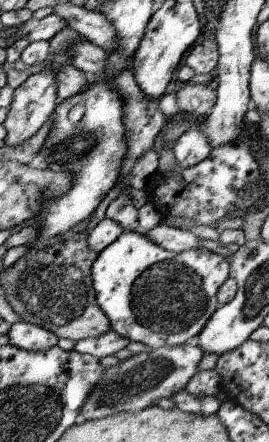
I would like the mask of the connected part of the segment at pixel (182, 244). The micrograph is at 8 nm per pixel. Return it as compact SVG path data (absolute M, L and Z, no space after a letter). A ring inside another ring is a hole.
M162 222L148 231L143 231L154 244L161 246L164 250L181 255L184 249L191 249L199 246L197 235L182 229L169 227Z

